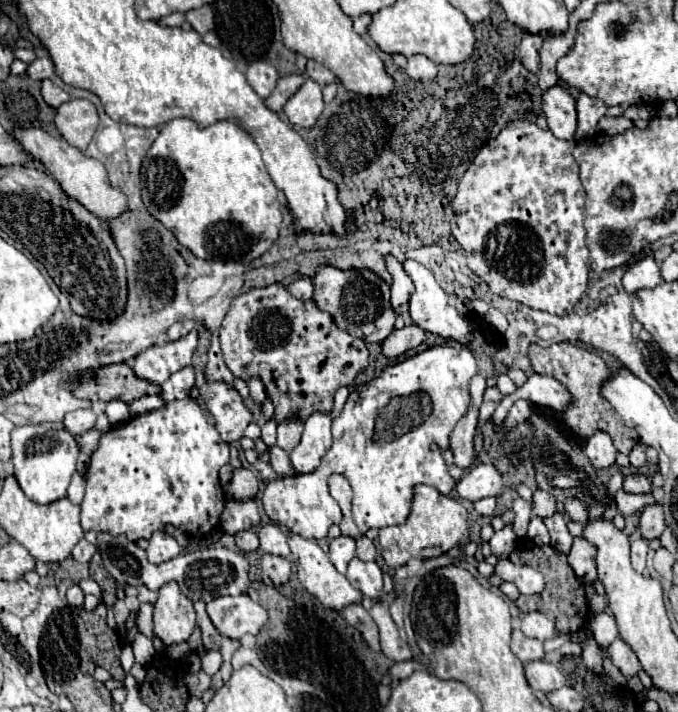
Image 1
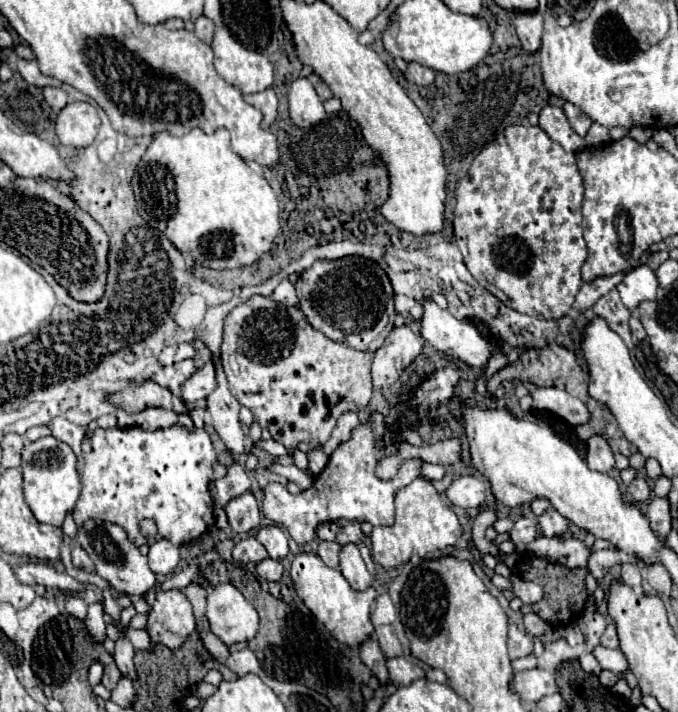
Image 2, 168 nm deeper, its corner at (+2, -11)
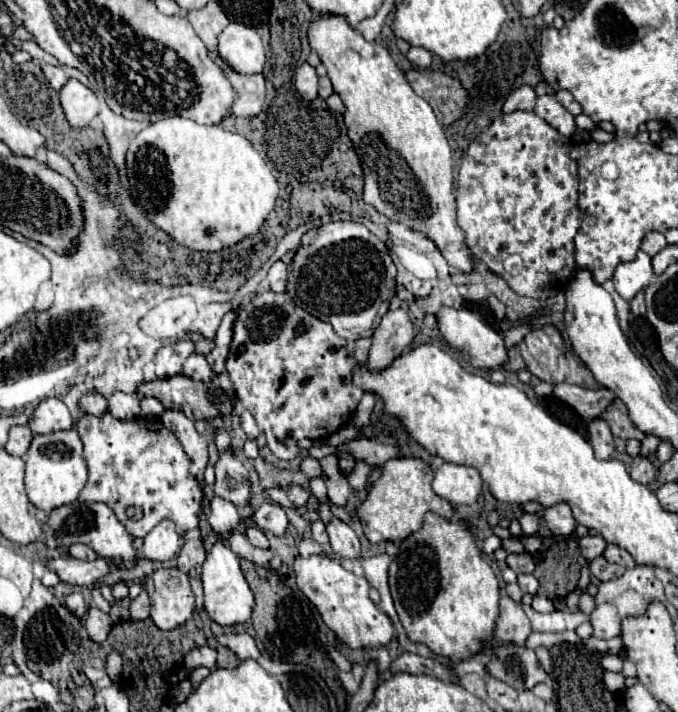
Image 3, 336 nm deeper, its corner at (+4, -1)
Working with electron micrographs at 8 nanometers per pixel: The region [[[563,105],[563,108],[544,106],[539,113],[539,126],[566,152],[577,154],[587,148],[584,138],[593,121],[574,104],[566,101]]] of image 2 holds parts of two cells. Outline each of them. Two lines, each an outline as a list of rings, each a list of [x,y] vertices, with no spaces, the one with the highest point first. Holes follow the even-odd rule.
[[[566,101],[563,105],[565,116],[568,117],[572,129],[574,129],[574,132],[576,132],[578,136],[584,139],[588,130],[590,130],[590,126],[593,124],[593,121],[587,114],[580,111],[580,108],[574,106],[574,104]]]
[[[546,105],[539,113],[539,126],[544,129],[548,137],[560,144],[566,152],[579,153],[587,148],[587,144],[574,129],[565,116],[563,108]]]

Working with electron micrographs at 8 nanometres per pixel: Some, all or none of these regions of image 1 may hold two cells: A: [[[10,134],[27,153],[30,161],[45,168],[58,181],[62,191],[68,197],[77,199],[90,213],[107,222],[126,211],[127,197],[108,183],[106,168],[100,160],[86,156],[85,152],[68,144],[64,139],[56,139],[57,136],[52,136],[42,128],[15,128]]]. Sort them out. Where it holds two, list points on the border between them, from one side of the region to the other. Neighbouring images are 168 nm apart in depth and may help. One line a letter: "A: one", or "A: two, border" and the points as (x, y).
A: one

